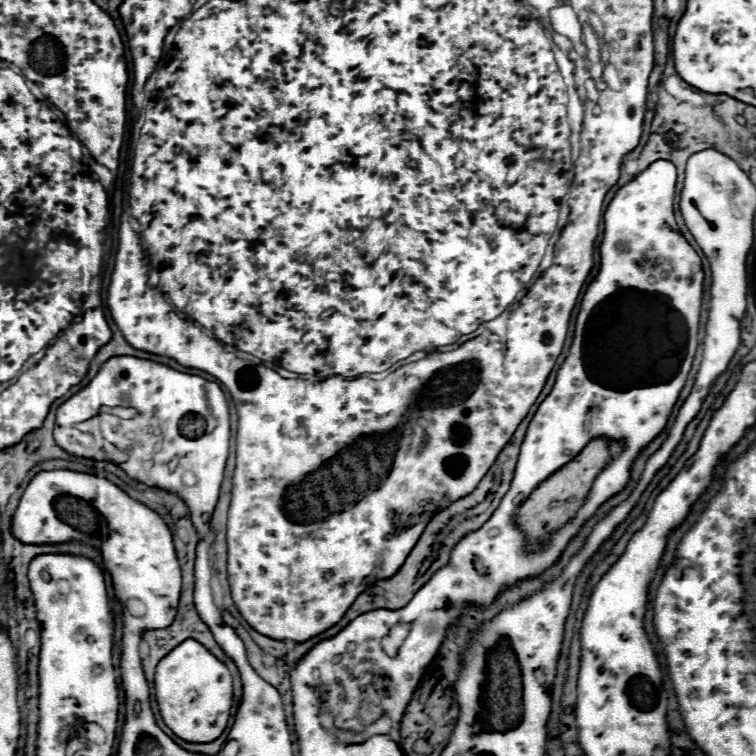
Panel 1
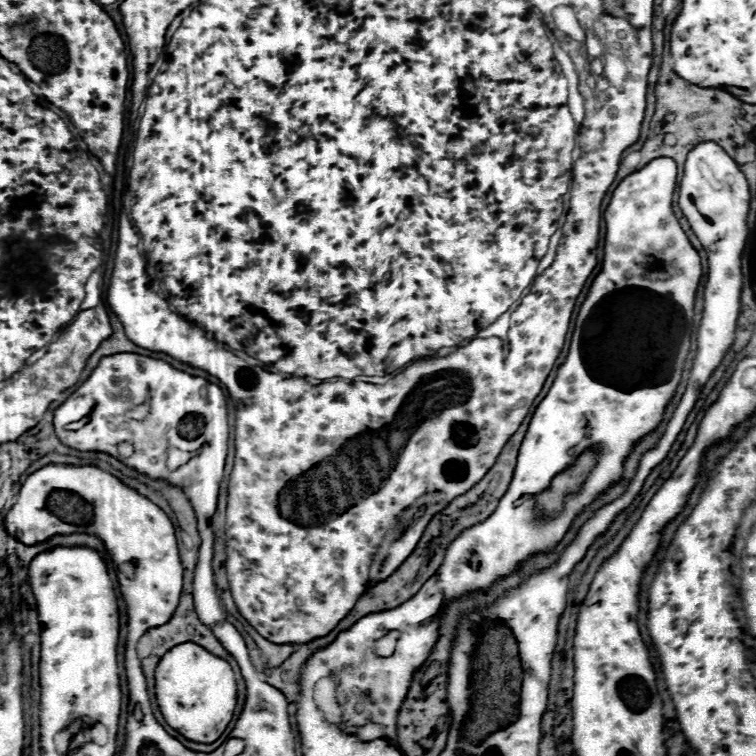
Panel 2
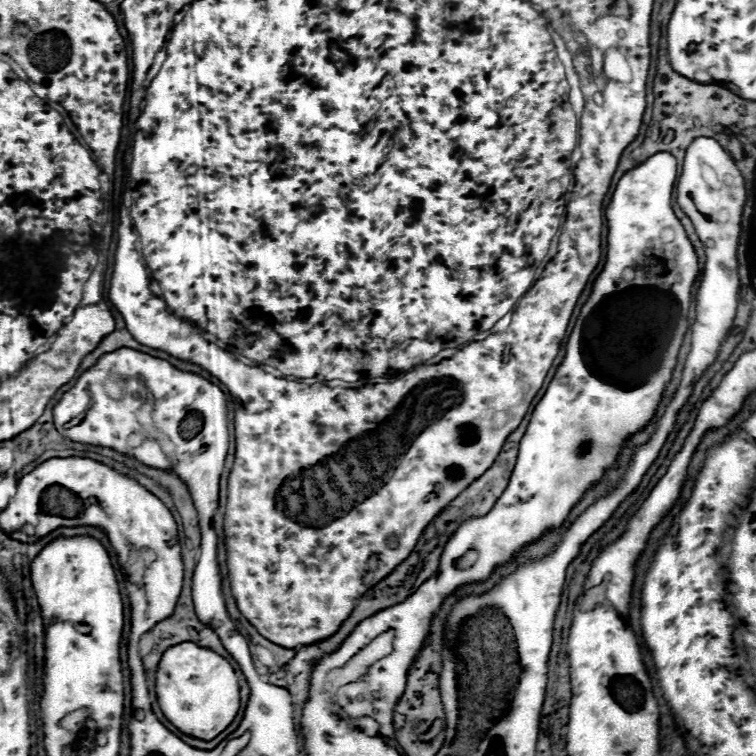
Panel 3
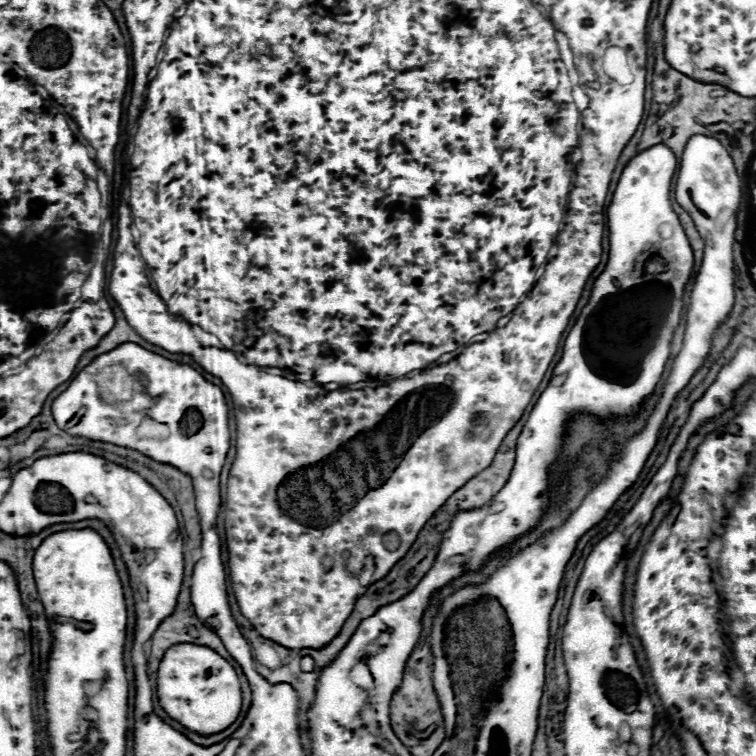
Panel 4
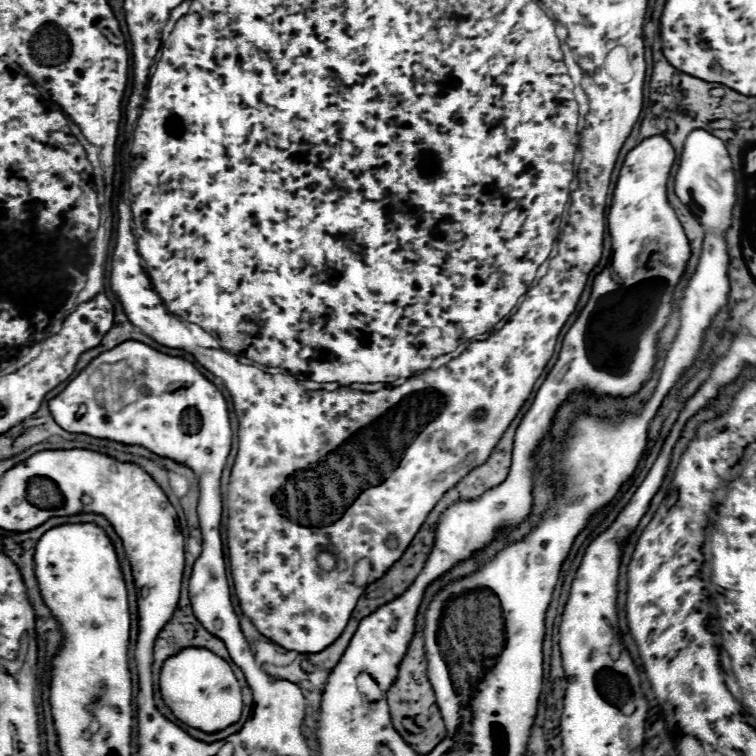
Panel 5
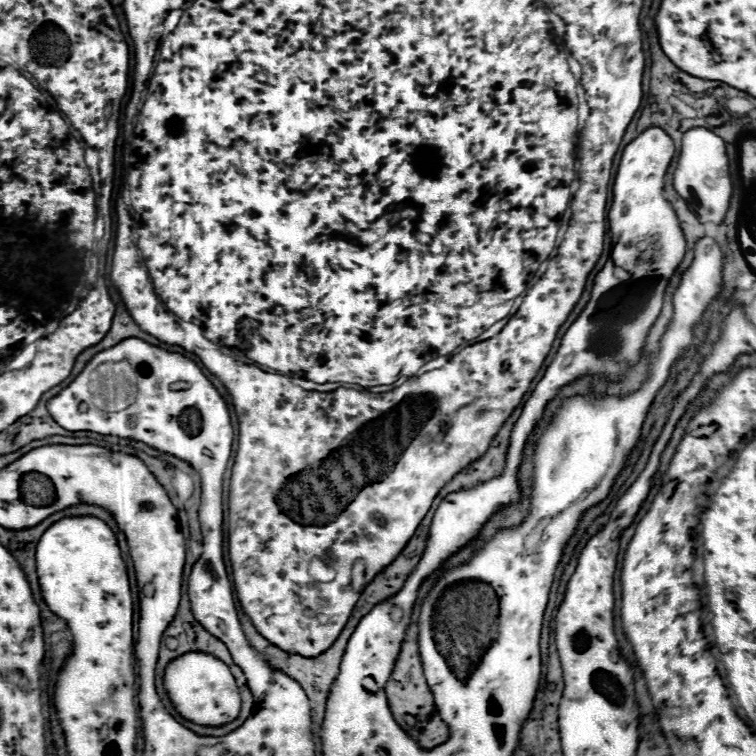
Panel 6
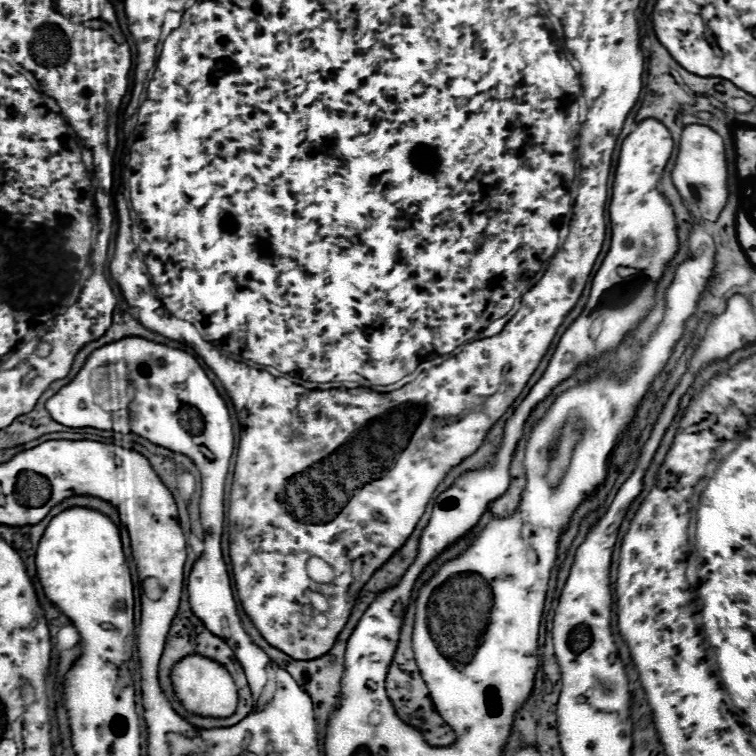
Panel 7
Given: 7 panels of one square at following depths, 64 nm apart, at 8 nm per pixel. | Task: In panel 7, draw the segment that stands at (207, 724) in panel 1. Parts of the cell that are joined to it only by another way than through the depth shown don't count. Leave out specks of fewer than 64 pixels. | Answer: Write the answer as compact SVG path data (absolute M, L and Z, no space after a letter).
M188 656L186 660L182 660L182 664L176 664L172 686L182 706L188 712L194 712L200 716L214 716L214 718L230 716L234 714L234 708L238 704L238 694L234 690L234 682L230 680L228 672L220 664L214 664L204 656Z

